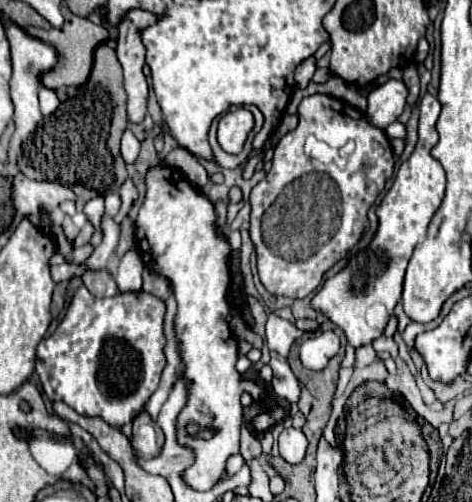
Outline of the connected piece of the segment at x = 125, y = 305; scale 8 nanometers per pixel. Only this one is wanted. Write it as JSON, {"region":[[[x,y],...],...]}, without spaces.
{"region":[[[79,288],[57,330],[39,342],[35,372],[49,402],[65,402],[77,414],[101,416],[107,424],[121,428],[129,424],[157,390],[161,372],[167,364],[163,334],[165,302],[147,292],[123,292],[113,298],[95,298],[87,288]]]}

